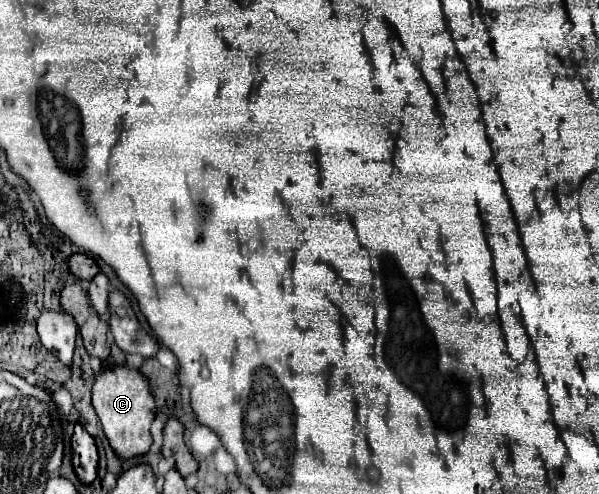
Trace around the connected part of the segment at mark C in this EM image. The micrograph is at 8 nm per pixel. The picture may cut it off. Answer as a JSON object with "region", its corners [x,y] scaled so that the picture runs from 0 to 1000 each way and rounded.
{"region":[[[172,737],[155,777],[155,822],[162,830],[175,883],[182,887],[182,899],[199,927],[215,931],[222,923],[249,915],[255,899],[249,866],[259,846],[259,806],[242,757],[215,745],[212,737]]]}

